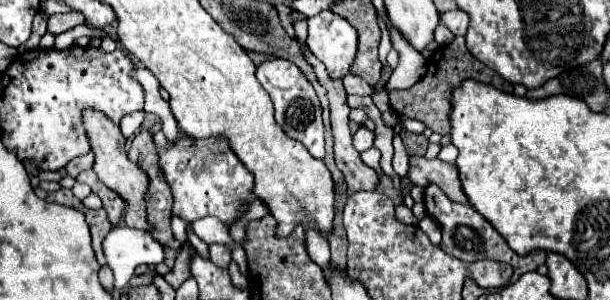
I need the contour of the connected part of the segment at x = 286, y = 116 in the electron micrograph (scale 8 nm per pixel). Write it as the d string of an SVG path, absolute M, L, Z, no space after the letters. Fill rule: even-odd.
M272 58L258 66L256 78L262 84L262 88L270 94L274 104L274 116L278 126L294 140L302 142L308 152L316 158L324 158L324 126L322 126L322 106L318 102L318 96L312 88L312 84L306 80L306 76L300 72L300 68L288 60Z

